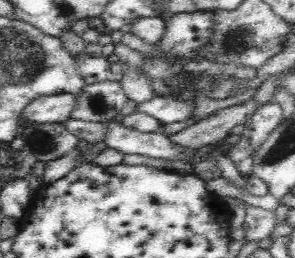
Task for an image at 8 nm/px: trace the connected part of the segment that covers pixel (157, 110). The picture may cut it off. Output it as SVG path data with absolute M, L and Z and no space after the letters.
M156 96L150 101L138 103L136 110L144 112L156 118L161 125L186 121L194 117L196 103L192 100L168 100L162 96Z

